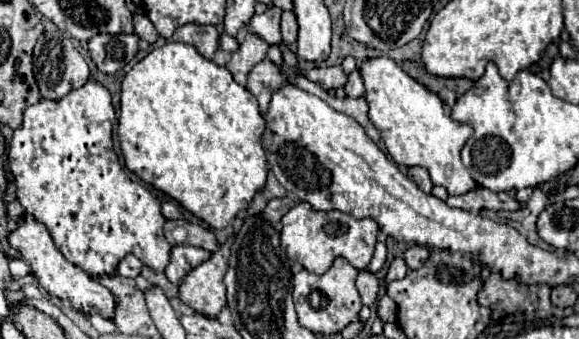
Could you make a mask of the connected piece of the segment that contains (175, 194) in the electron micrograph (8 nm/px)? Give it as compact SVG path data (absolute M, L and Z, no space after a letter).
M167 41L163 47L153 49L143 61L139 61L125 75L125 79L121 83L121 115L118 118L117 135L119 141L121 141L121 151L123 151L123 159L125 159L127 169L137 173L145 183L153 185L155 189L167 193L171 199L179 201L187 211L197 215L201 221L205 221L213 229L225 229L237 217L239 211L249 207L255 193L265 189L265 183L267 183L267 159L265 159L265 151L261 149L261 133L263 133L263 129L265 129L265 119L263 119L263 115L259 111L257 99L245 87L235 83L233 75L225 67L219 67L213 61L201 57L191 45L185 45L185 43Z

